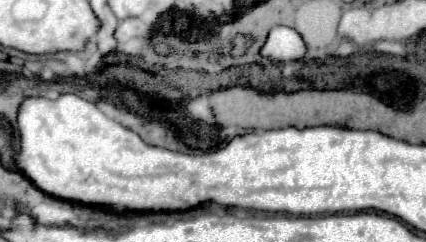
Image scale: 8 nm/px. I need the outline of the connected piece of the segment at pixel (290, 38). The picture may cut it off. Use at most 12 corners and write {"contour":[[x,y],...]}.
{"contour":[[289,27],[269,31],[261,55],[271,63],[299,61],[307,53]]}

